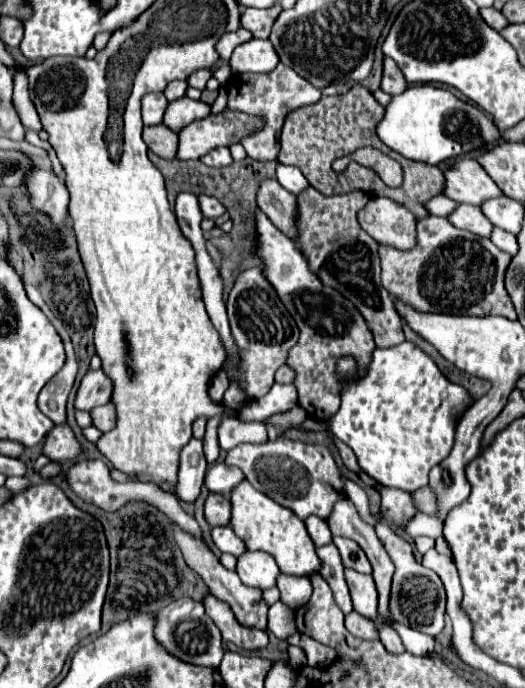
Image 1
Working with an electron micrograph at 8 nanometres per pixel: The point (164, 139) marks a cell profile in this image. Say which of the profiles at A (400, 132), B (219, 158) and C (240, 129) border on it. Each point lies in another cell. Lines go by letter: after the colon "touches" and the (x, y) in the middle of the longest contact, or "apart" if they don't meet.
A: apart
B: apart
C: touches (176, 144)

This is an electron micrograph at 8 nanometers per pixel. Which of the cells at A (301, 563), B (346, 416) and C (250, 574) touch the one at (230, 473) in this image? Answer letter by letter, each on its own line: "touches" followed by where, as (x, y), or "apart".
A: touches (235, 486)
B: apart
C: apart

